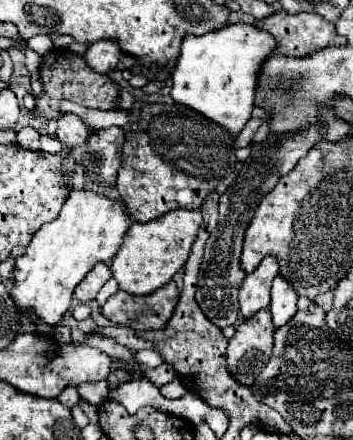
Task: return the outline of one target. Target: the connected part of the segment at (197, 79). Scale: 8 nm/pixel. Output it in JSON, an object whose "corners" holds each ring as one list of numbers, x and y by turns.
{"corners":[[231,23,205,35,187,33,173,71,171,97,175,97,177,103,209,117,211,121,225,125,225,129,229,129,229,133,235,137,251,117,261,67,275,49,275,37,249,23]]}

